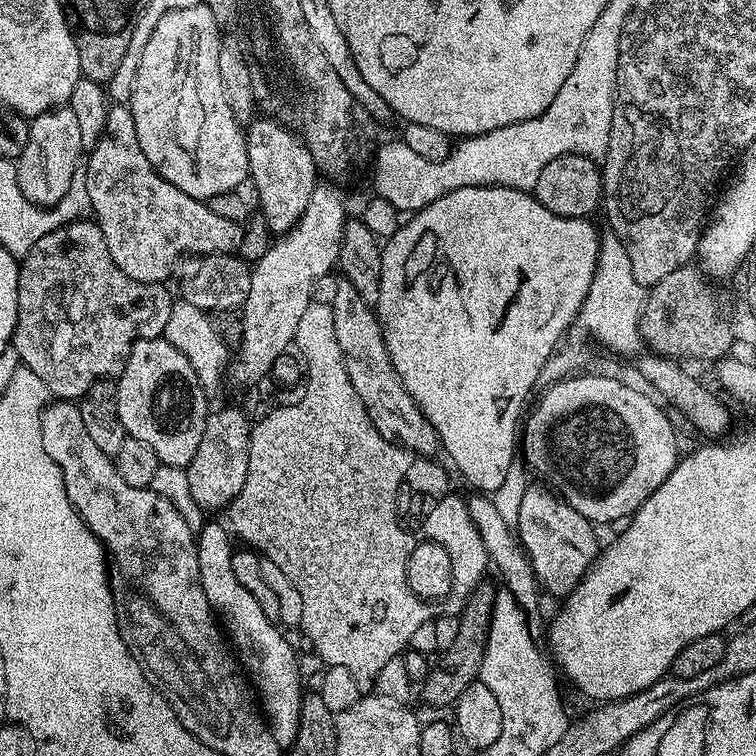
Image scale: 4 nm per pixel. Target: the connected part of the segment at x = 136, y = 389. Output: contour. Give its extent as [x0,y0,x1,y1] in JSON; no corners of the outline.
[114,338,210,469]

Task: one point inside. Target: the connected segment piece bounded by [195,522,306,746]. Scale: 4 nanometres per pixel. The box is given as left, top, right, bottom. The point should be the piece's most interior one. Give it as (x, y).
(267, 658)

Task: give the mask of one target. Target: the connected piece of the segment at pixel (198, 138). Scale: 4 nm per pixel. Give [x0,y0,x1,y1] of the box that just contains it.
[126,2,249,202]

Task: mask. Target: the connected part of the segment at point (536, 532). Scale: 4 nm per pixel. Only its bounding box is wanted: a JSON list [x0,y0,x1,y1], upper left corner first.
[514,488,598,598]

